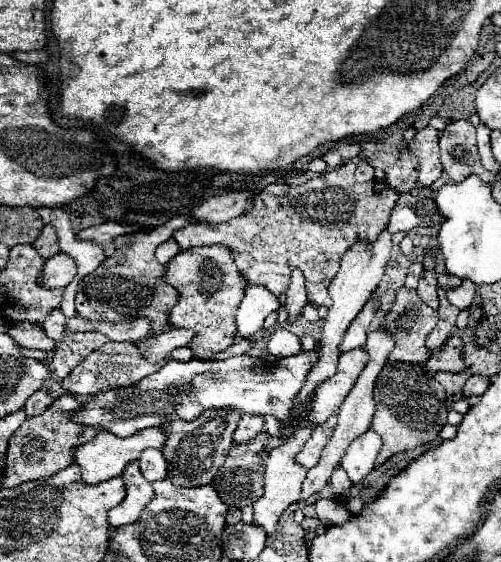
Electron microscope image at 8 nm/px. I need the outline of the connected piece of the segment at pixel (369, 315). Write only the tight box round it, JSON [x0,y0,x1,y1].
[339,297,377,353]

